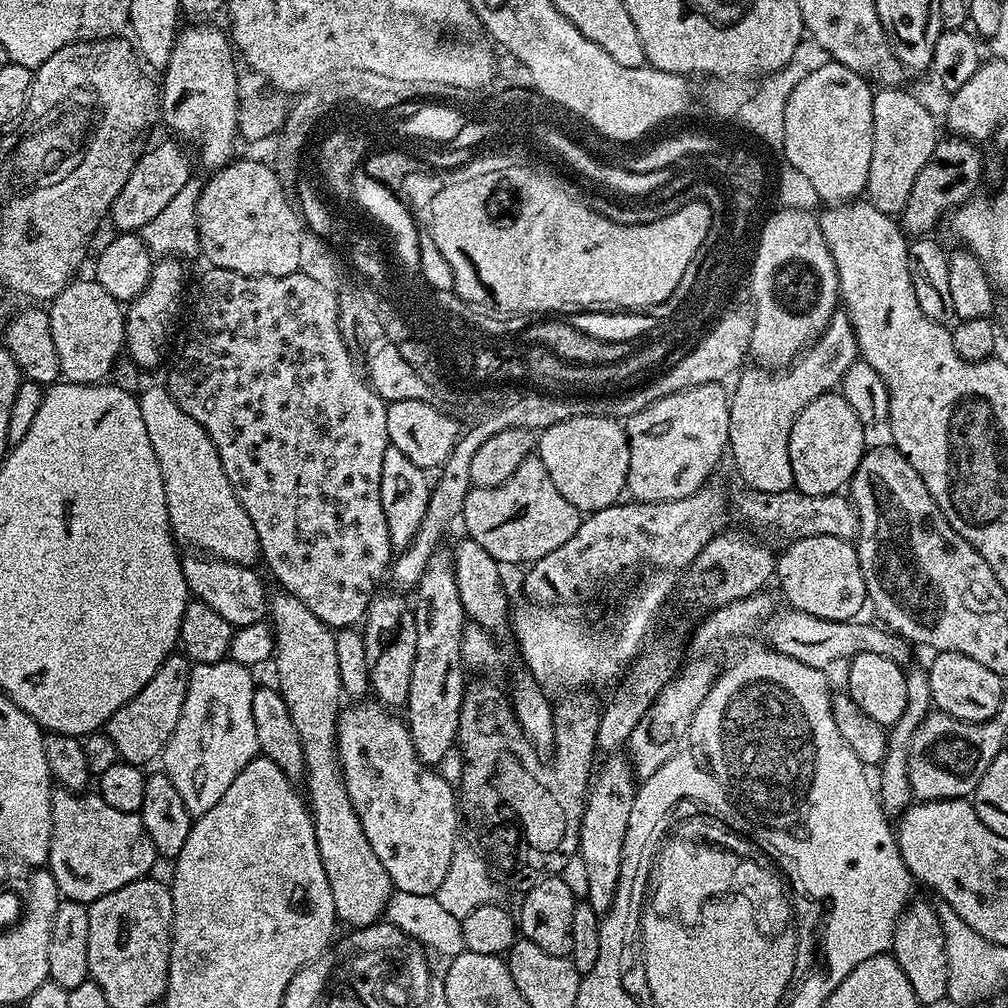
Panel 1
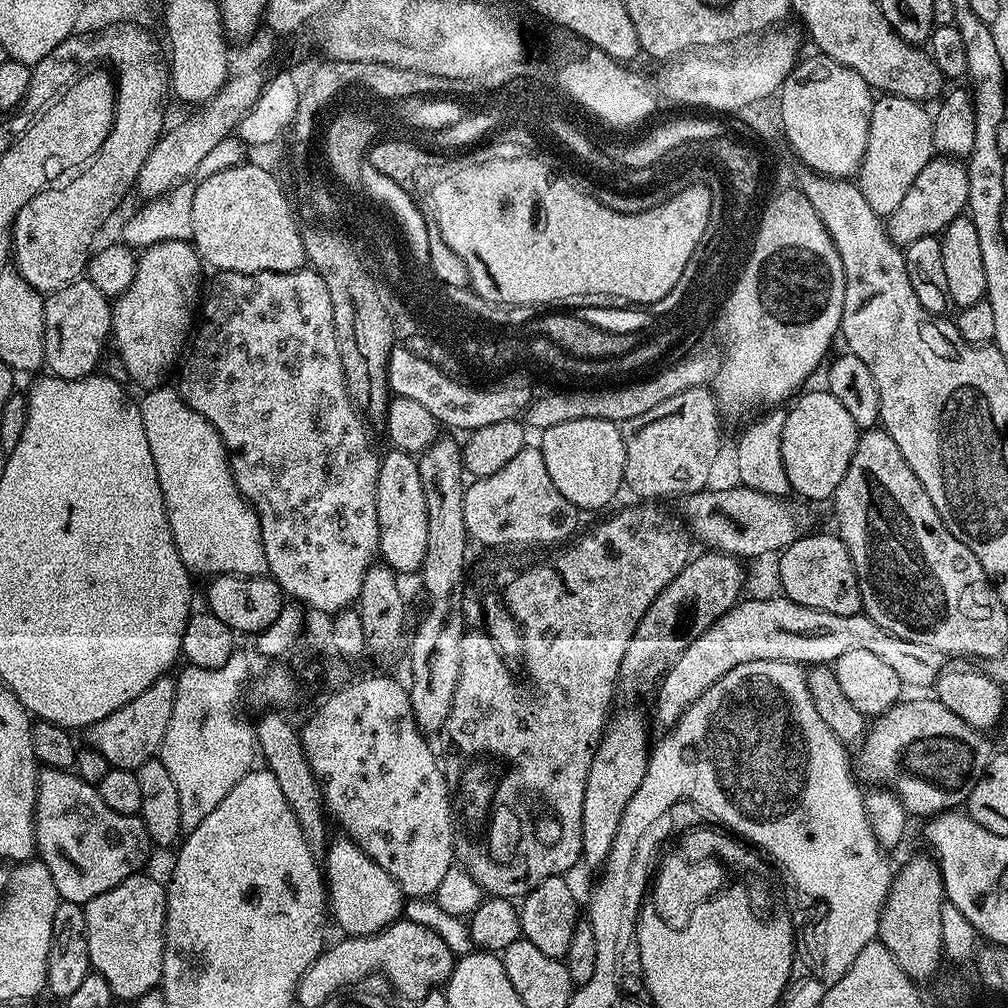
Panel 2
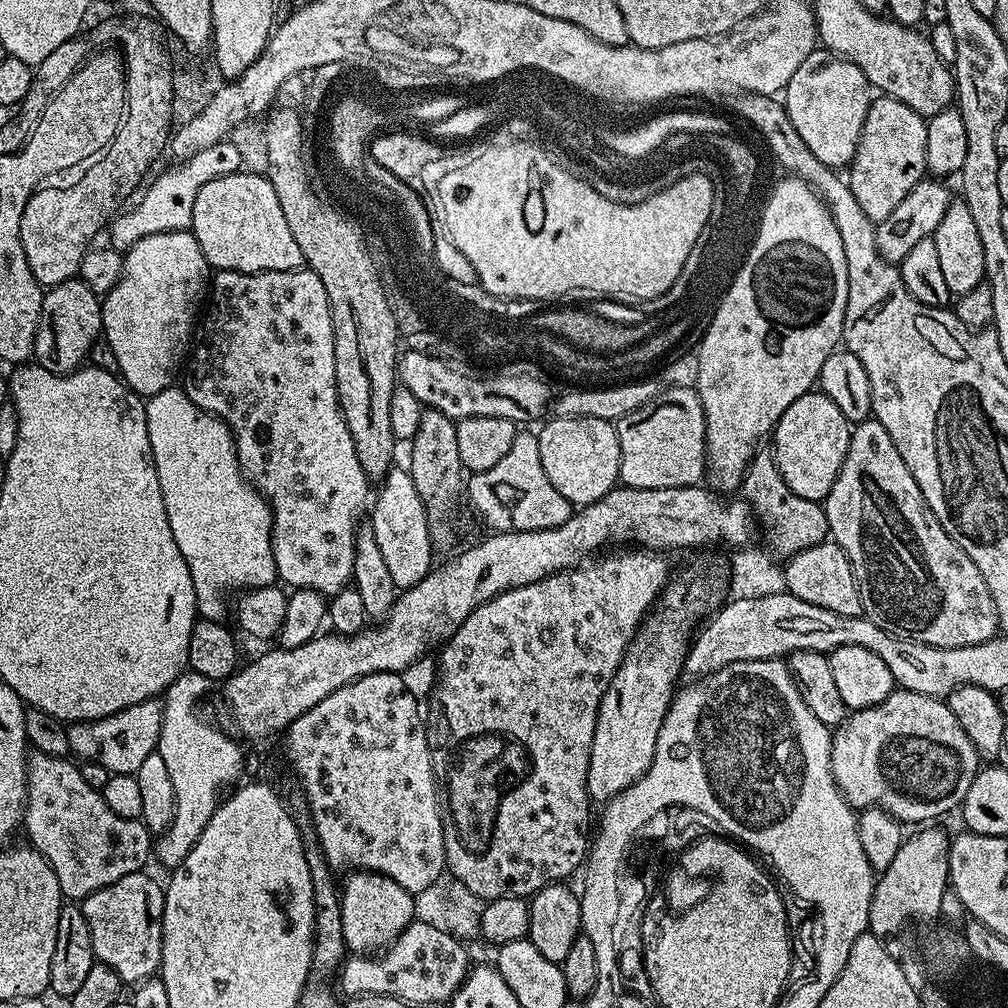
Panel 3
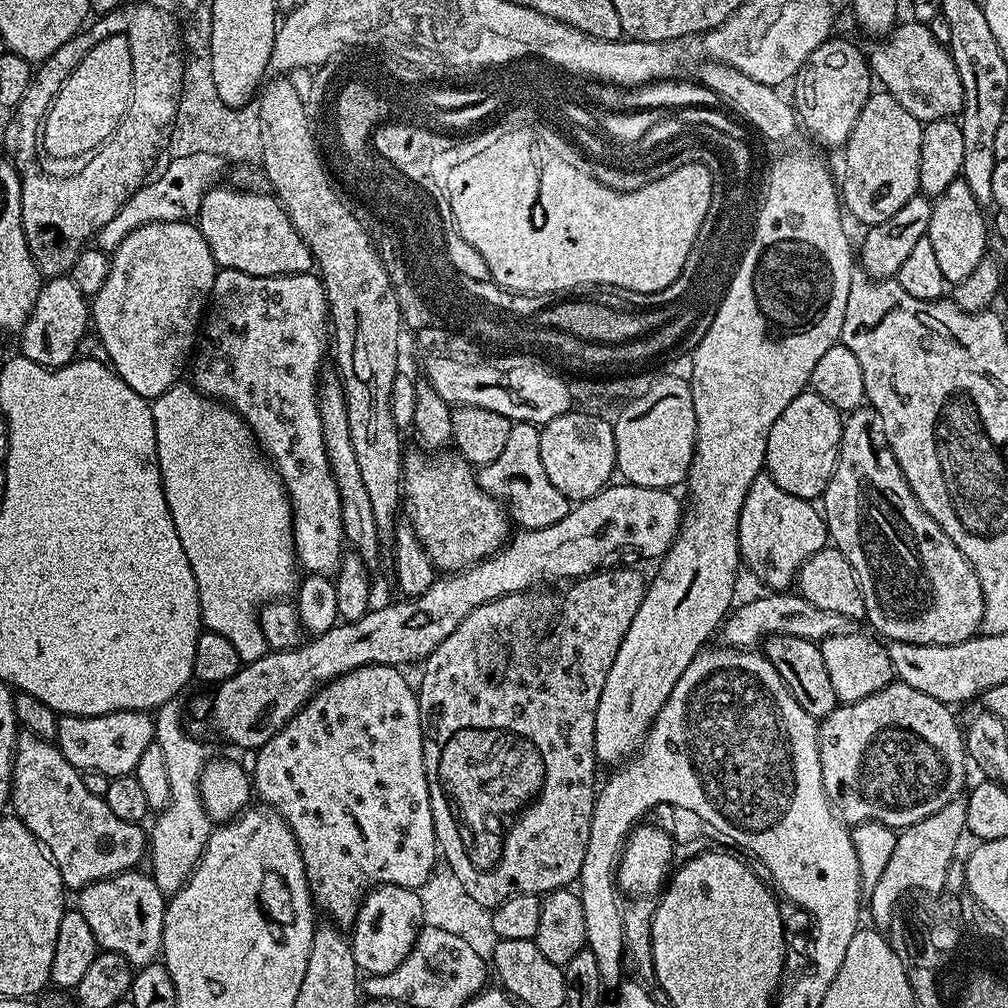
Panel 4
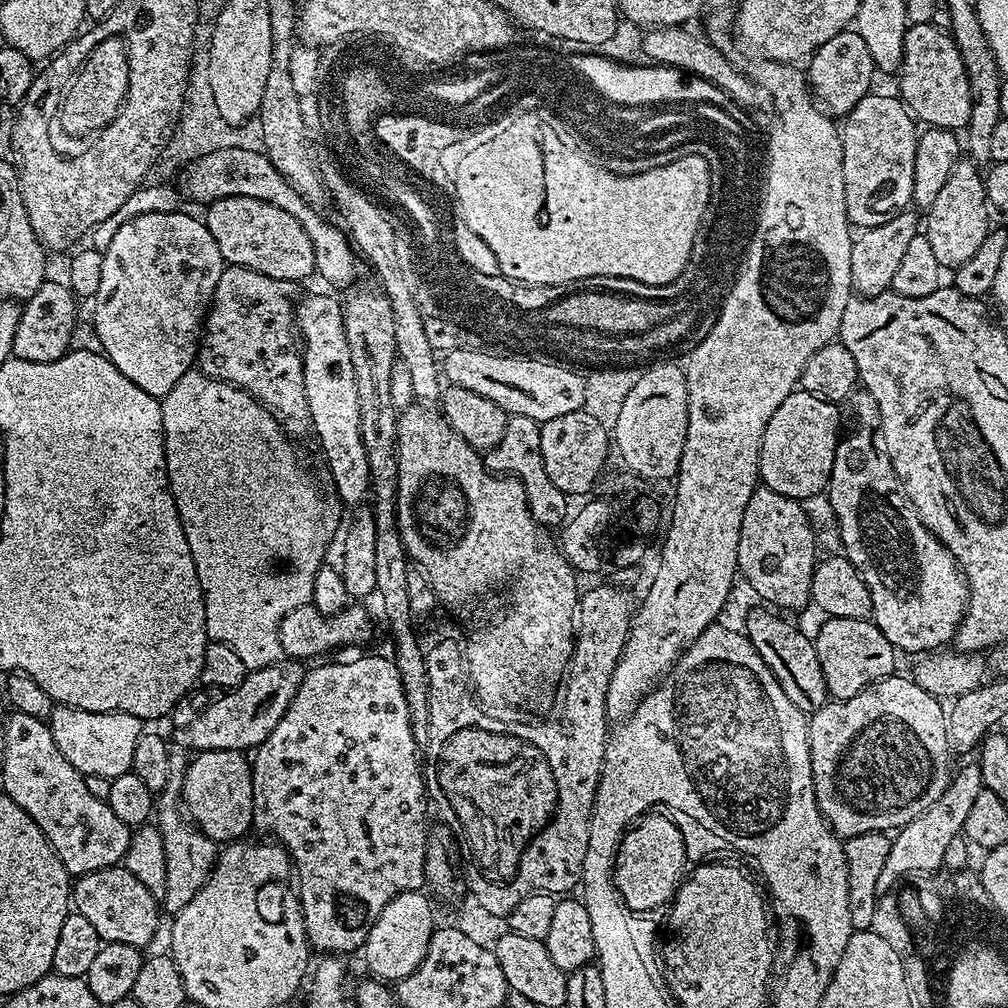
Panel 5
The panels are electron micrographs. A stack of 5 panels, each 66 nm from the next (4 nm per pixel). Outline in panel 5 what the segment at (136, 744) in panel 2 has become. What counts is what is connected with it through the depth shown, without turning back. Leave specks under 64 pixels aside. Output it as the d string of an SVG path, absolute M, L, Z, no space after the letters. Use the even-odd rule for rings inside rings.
M56 704L47 720L54 743L62 755L76 767L81 775L98 774L107 780L118 778L132 771L134 745L142 731L142 721L134 714L125 712L95 712Z

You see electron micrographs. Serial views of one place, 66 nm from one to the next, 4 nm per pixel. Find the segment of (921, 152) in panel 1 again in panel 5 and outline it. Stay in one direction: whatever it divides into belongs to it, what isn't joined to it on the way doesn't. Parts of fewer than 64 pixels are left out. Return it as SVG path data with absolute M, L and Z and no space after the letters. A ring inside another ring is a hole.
M869 94L842 120L842 178L848 219L857 229L882 226L912 204L918 124L899 95Z

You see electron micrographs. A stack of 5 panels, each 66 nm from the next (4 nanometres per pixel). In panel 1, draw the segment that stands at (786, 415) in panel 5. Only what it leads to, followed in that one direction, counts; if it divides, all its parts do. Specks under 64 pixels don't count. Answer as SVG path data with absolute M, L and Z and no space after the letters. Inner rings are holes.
M839 391L814 398L810 406L800 411L790 430L790 470L794 470L792 483L796 491L811 496L839 493L851 481L854 470L858 470L858 462L864 457L864 432L865 424Z

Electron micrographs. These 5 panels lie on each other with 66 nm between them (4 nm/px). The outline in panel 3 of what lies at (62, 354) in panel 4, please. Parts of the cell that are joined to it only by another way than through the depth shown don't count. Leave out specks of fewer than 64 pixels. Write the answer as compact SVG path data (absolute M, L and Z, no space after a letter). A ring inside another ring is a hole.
M73 278L53 284L44 293L42 302L42 314L38 322L38 334L34 338L34 360L47 372L56 372L59 376L67 376L69 372L75 372L88 360L88 351L95 346L96 341L102 336L102 310L101 297L90 286L86 286L83 280Z

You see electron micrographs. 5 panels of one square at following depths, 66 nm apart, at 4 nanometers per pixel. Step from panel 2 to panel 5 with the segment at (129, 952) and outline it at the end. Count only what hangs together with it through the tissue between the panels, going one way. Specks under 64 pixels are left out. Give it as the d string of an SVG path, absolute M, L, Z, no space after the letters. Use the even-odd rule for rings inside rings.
M125 866L94 870L77 875L70 888L70 904L75 912L87 918L94 930L98 930L101 941L126 942L141 950L156 936L162 908L157 893L150 891Z

